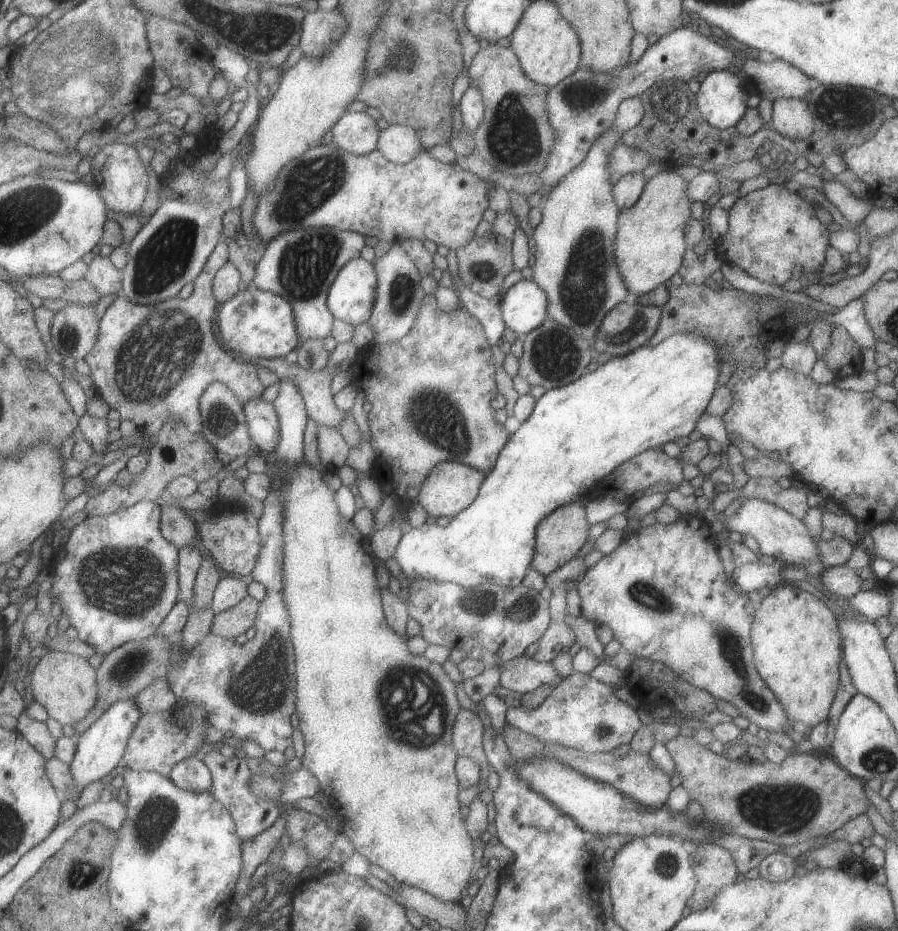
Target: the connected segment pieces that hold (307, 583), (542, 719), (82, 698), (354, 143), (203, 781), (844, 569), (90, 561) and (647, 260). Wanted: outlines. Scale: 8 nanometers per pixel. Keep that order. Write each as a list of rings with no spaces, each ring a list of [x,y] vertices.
[[[306,460],[301,462],[295,471],[291,471],[288,467],[285,470],[285,482],[283,486],[284,489],[281,490],[281,496],[285,497],[285,599],[289,606],[291,615],[293,616],[293,638],[295,640],[295,645],[297,646],[297,658],[298,658],[298,700],[297,700],[297,714],[301,719],[301,729],[307,738],[307,753],[303,757],[303,763],[305,767],[311,768],[314,774],[318,775],[322,785],[322,792],[331,798],[332,806],[339,810],[344,819],[344,832],[355,842],[358,847],[359,852],[370,860],[370,862],[379,865],[385,869],[388,873],[395,876],[398,881],[403,884],[410,885],[411,887],[419,887],[440,898],[446,899],[447,901],[461,902],[462,898],[467,894],[466,888],[470,886],[470,880],[472,876],[476,874],[476,870],[479,864],[476,862],[476,846],[474,846],[473,834],[470,832],[469,824],[467,823],[467,818],[464,818],[462,814],[462,802],[460,802],[460,790],[461,780],[459,779],[459,772],[457,767],[457,762],[461,757],[459,755],[458,749],[455,745],[455,728],[458,722],[459,714],[461,713],[462,704],[460,704],[460,698],[458,698],[458,686],[456,682],[450,678],[450,674],[446,672],[446,668],[440,663],[435,663],[433,660],[426,658],[425,655],[414,654],[408,646],[408,639],[410,637],[402,636],[398,634],[390,626],[389,617],[385,611],[385,598],[383,597],[383,588],[380,586],[380,580],[378,580],[378,556],[371,540],[362,532],[362,529],[356,524],[354,519],[346,518],[344,514],[340,513],[340,506],[336,502],[336,490],[326,482],[324,475],[327,472],[327,468],[315,467],[310,461]]]
[[[572,672],[539,707],[508,707],[505,721],[541,738],[546,744],[563,744],[590,754],[609,753],[628,744],[643,725],[632,705],[618,697],[609,683],[592,679],[582,672]]]
[[[49,651],[35,668],[32,680],[33,694],[48,708],[52,719],[73,727],[82,722],[100,700],[99,672],[86,657],[64,651]]]
[[[368,112],[348,113],[333,130],[333,144],[360,156],[379,148],[382,131]]]
[[[192,755],[189,759],[178,763],[171,772],[170,778],[183,789],[198,792],[212,791],[215,778],[209,764],[201,755]]]
[[[846,565],[825,568],[820,580],[826,590],[839,597],[853,597],[863,590],[863,578]]]
[[[141,500],[138,504],[127,508],[126,510],[97,517],[88,517],[73,530],[72,538],[64,550],[55,552],[52,565],[49,567],[56,575],[54,577],[54,586],[52,587],[52,600],[60,598],[62,608],[67,612],[70,624],[72,624],[80,634],[80,639],[85,643],[95,647],[97,653],[104,655],[110,654],[113,650],[121,647],[130,641],[141,641],[156,635],[156,632],[162,628],[164,620],[172,614],[176,604],[181,600],[181,549],[177,544],[170,542],[163,533],[163,507],[156,501]]]
[[[670,166],[647,179],[641,199],[632,207],[622,209],[621,212],[620,226],[617,228],[617,263],[634,298],[638,295],[645,295],[659,284],[669,284],[672,276],[679,272],[684,253],[688,248],[685,228],[692,218],[690,210],[692,202],[688,194],[689,181],[682,178],[680,174],[676,174],[676,169],[677,167]]]

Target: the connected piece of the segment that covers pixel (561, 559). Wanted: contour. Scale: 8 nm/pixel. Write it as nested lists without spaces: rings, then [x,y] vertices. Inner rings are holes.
[[[582,501],[562,505],[556,512],[545,518],[538,529],[537,555],[533,566],[540,569],[546,576],[554,574],[561,566],[578,557],[584,542],[588,540],[586,511]]]

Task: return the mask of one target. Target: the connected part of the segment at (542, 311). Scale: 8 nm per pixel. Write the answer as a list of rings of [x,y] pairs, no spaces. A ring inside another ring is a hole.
[[[524,279],[515,284],[503,300],[507,325],[526,337],[550,318],[550,297],[536,279]]]

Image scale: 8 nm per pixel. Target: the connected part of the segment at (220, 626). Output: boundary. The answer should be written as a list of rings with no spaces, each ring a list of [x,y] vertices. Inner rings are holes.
[[[250,595],[238,606],[220,613],[215,618],[213,632],[231,639],[246,634],[252,626],[257,626],[257,620],[262,603],[258,598]]]

